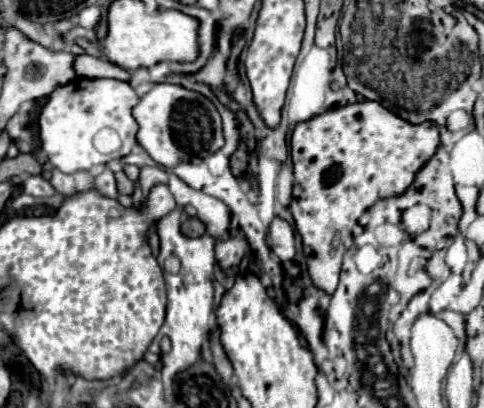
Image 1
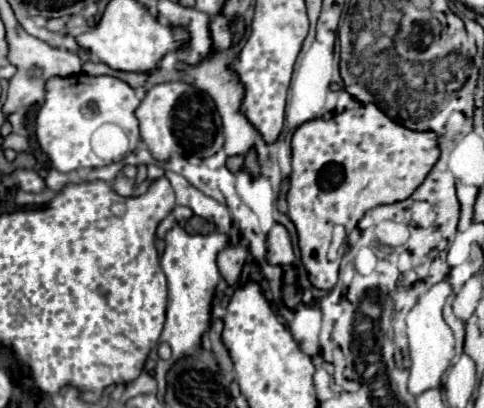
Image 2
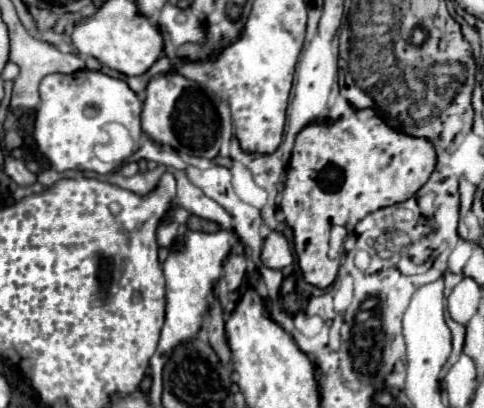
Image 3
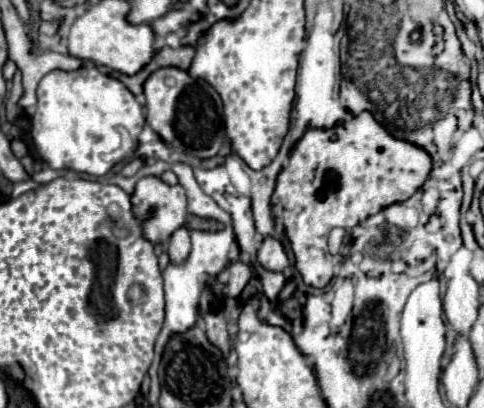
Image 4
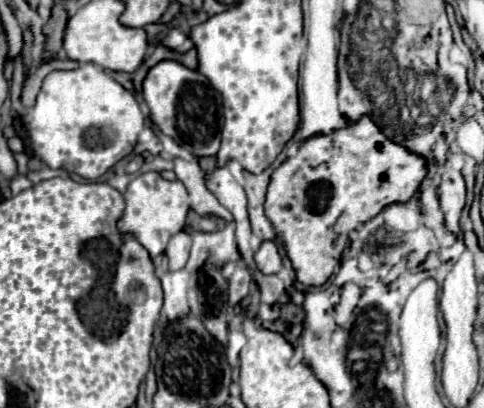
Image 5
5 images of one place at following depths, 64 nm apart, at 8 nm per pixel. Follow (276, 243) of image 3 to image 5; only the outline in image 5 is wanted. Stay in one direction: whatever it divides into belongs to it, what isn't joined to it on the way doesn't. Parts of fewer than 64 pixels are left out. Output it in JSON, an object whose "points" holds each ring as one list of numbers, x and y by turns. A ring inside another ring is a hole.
{"points":[[262,242,262,246,258,248,256,256,254,256,258,268,264,274,276,274,282,268,282,256,278,252,278,246,274,242]]}

